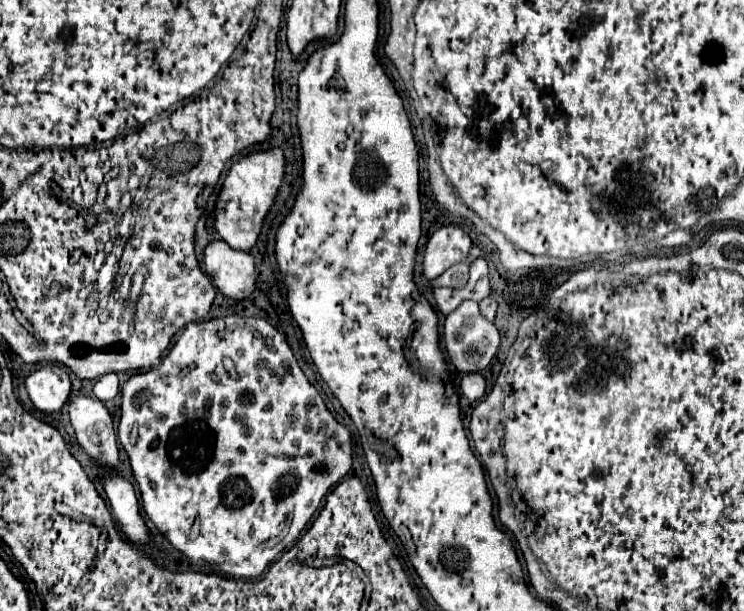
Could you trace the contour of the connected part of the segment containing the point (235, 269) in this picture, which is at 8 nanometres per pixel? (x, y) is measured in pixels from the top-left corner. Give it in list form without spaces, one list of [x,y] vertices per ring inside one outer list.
[[[213,241],[205,249],[205,269],[213,285],[231,299],[247,299],[255,291],[257,271],[249,253],[231,249],[225,241]]]

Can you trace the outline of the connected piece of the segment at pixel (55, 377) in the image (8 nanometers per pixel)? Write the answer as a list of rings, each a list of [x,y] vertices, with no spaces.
[[[43,365],[25,381],[33,405],[45,413],[57,413],[71,393],[69,375],[57,365]]]

